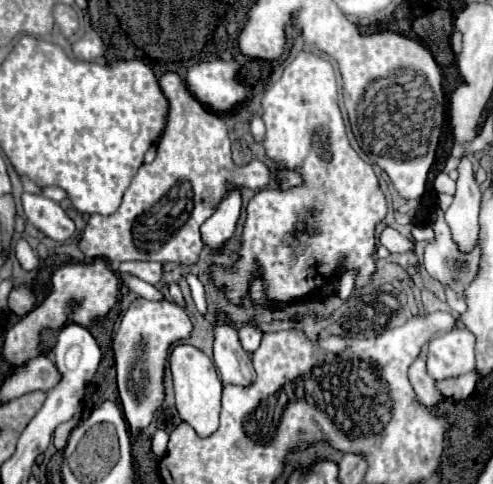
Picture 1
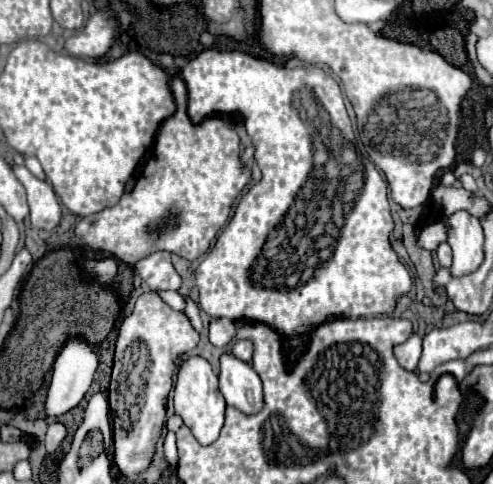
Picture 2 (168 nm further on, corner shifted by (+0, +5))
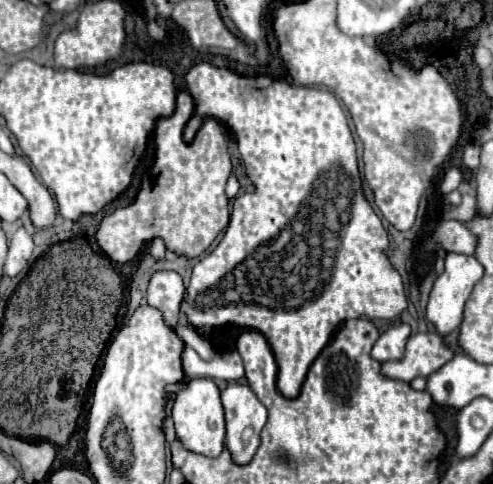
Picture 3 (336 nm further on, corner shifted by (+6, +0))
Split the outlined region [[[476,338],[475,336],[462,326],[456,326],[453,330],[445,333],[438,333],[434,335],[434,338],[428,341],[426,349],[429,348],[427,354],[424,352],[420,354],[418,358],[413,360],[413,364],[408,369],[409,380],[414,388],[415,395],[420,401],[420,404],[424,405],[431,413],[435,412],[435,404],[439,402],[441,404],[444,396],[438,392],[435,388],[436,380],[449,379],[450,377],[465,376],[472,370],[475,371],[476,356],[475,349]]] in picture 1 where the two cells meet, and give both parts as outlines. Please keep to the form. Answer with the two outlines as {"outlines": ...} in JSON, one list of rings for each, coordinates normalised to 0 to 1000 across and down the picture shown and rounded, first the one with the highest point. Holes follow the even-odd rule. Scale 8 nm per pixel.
{"outlines":[[[[931,671],[919,682],[880,692],[864,715],[870,727],[860,727],[870,777],[892,787],[963,767],[963,715],[963,694]]],[[[852,731],[848,740],[842,740],[828,767],[832,793],[840,802],[848,829],[874,853],[882,851],[878,845],[882,843],[882,835],[886,831],[895,835],[901,818],[882,802],[882,783],[870,777],[866,769],[862,736]]]]}

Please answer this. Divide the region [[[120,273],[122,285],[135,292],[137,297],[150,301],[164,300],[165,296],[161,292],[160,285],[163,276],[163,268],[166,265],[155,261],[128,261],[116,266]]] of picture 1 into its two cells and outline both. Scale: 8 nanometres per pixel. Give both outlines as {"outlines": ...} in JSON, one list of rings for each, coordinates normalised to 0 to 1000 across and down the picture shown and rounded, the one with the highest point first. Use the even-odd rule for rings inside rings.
{"outlines":[[[[260,539],[239,545],[235,554],[243,568],[274,570],[292,583],[325,591],[333,583],[333,579],[327,581],[327,570],[337,548],[314,539]]],[[[243,568],[243,581],[245,587],[262,595],[264,601],[274,603],[278,614],[304,622],[335,618],[325,591],[302,587],[300,583],[292,583],[292,579],[284,579],[284,574],[266,568]]]]}

